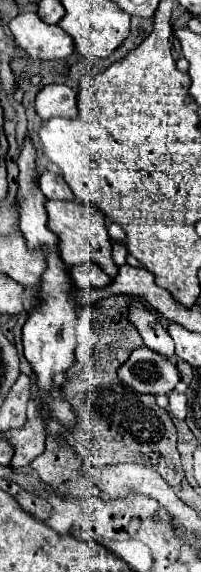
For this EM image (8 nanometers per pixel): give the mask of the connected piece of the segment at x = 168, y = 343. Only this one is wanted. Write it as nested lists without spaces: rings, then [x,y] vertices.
[[[138,301],[128,303],[128,321],[138,329],[146,347],[150,347],[150,349],[154,349],[166,357],[174,355],[172,337],[160,325],[158,315],[154,311],[150,311],[144,303],[138,303]]]

